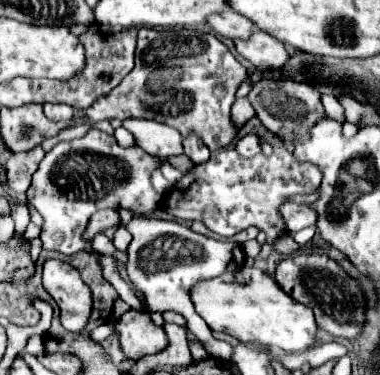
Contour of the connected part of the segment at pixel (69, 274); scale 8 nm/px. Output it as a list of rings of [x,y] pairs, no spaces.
[[[48,259],[43,264],[42,284],[60,308],[62,326],[69,332],[81,332],[89,322],[93,296],[77,268]]]

